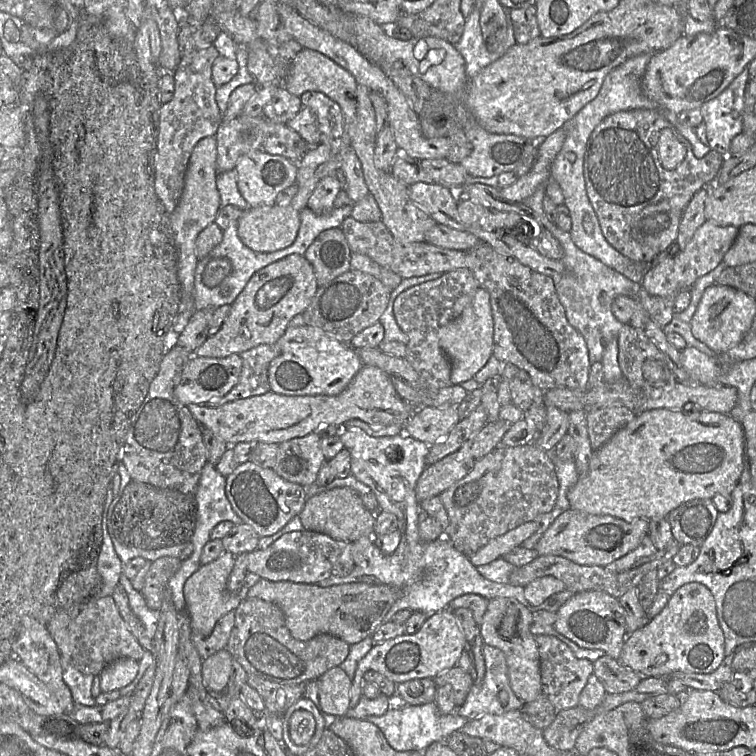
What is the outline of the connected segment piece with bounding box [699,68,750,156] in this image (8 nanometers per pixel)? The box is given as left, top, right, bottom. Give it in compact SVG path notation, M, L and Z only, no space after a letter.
M745 68L717 97L699 108L709 147L723 156L728 155L732 139L742 133L745 88L749 79Z

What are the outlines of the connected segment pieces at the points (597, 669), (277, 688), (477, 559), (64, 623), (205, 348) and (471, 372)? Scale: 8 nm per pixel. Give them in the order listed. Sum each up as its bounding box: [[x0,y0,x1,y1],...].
[[593,655,642,694],[247,675,305,715],[469,520,538,567],[46,596,146,677],[195,255,318,358],[438,287,494,384]]

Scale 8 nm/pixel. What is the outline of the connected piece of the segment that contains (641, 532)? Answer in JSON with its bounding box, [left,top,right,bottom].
[535,509,649,567]

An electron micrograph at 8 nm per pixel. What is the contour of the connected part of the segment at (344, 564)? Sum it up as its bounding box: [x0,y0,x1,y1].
[247,530,354,584]

